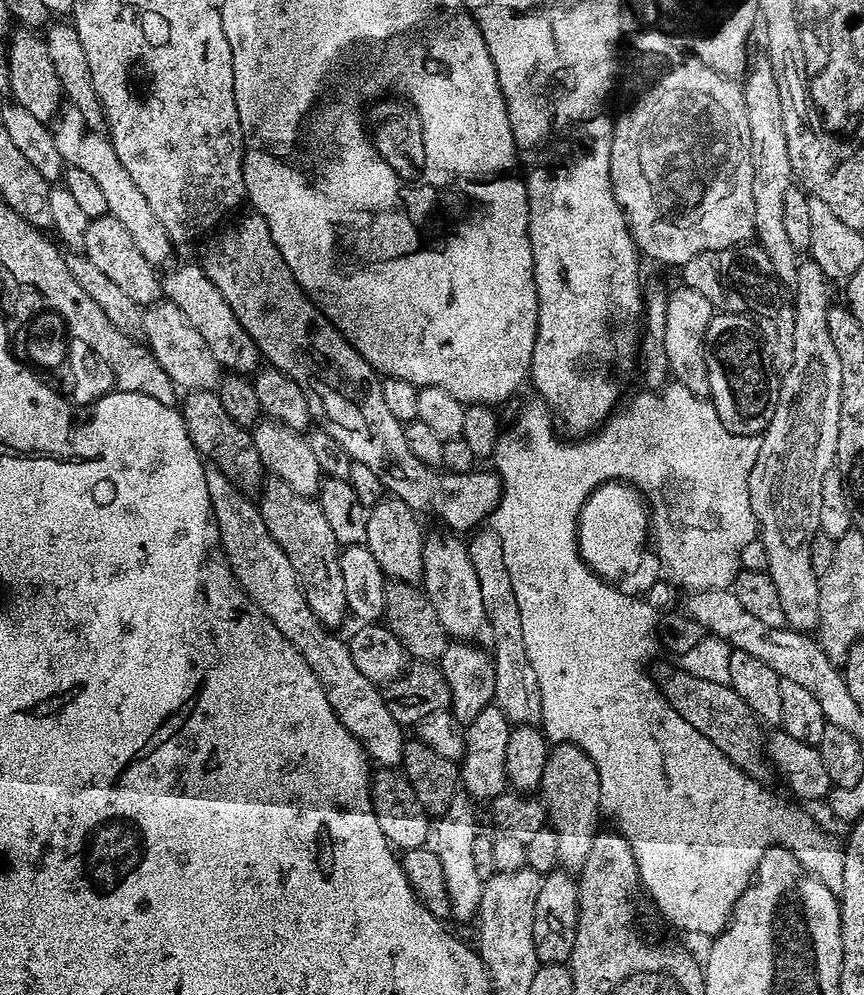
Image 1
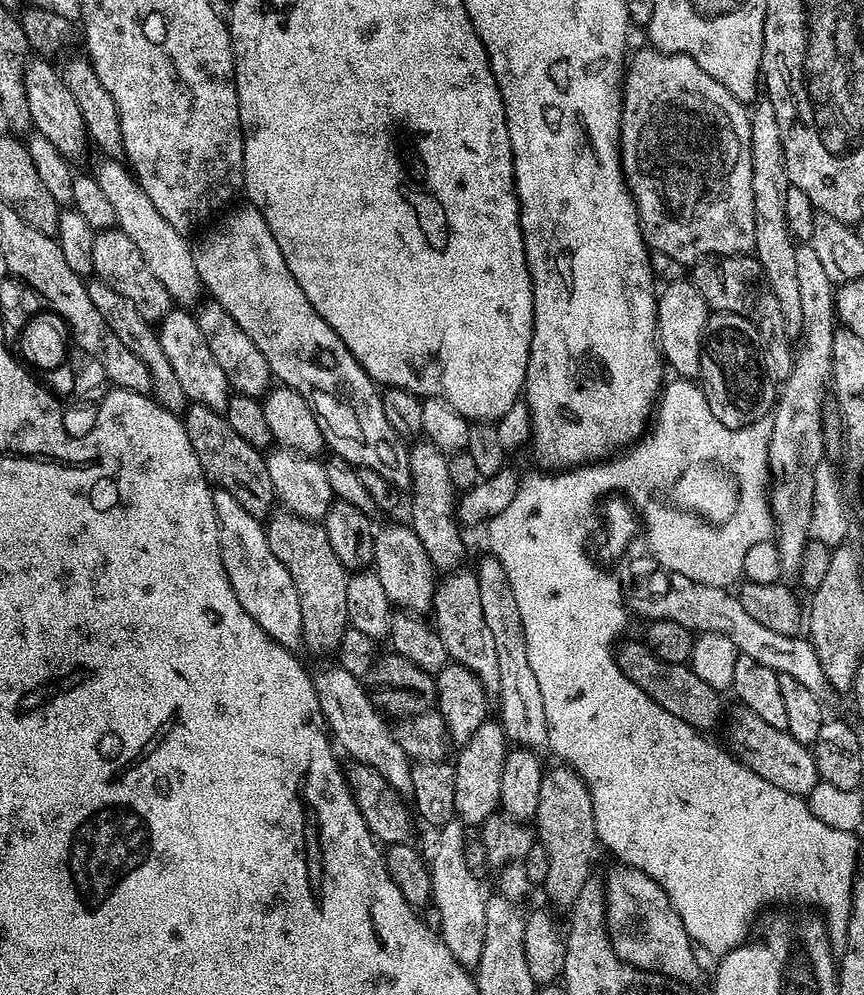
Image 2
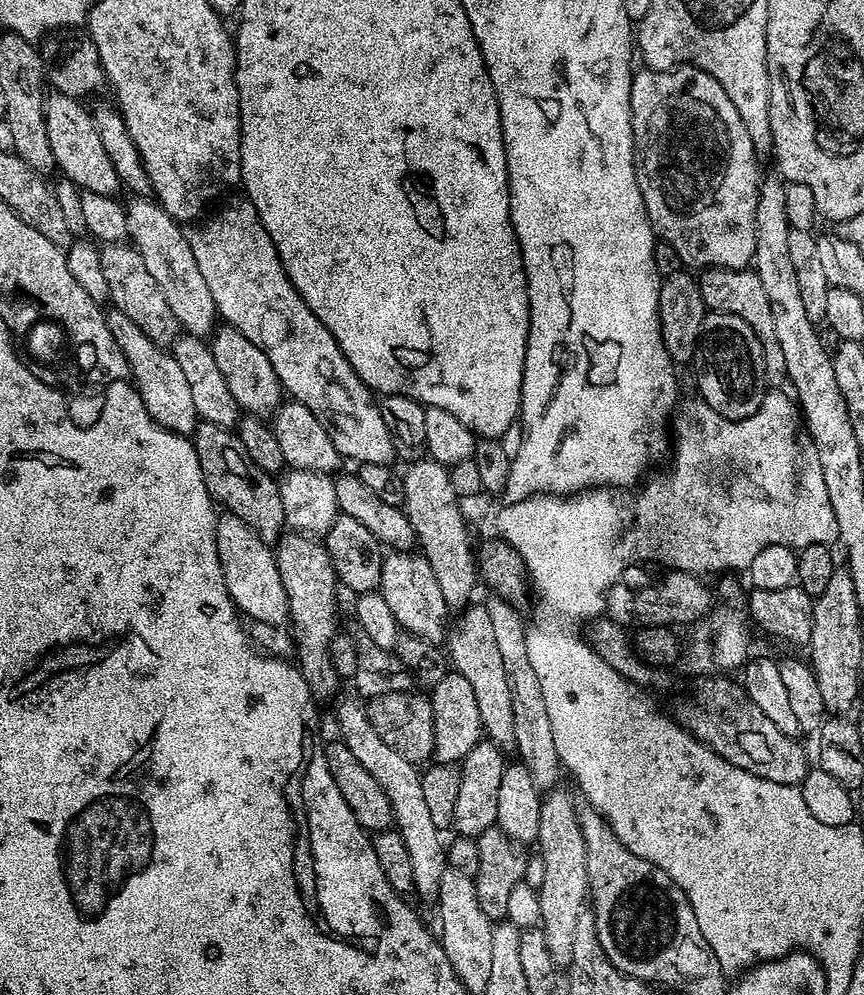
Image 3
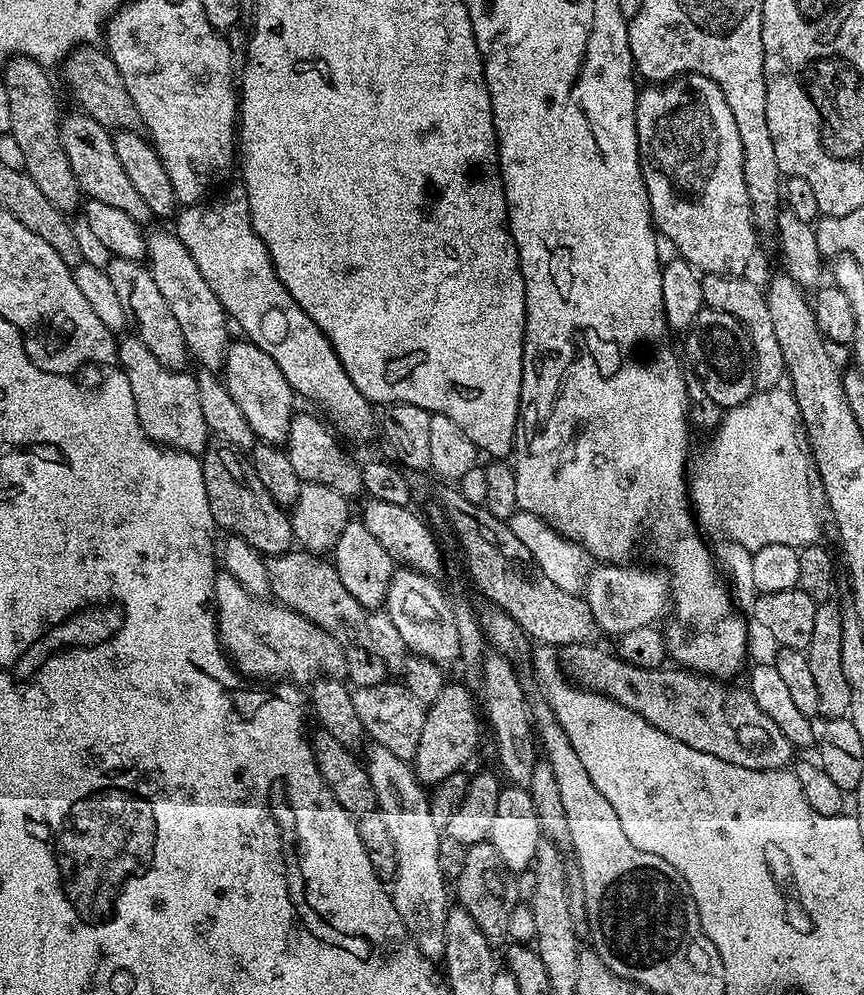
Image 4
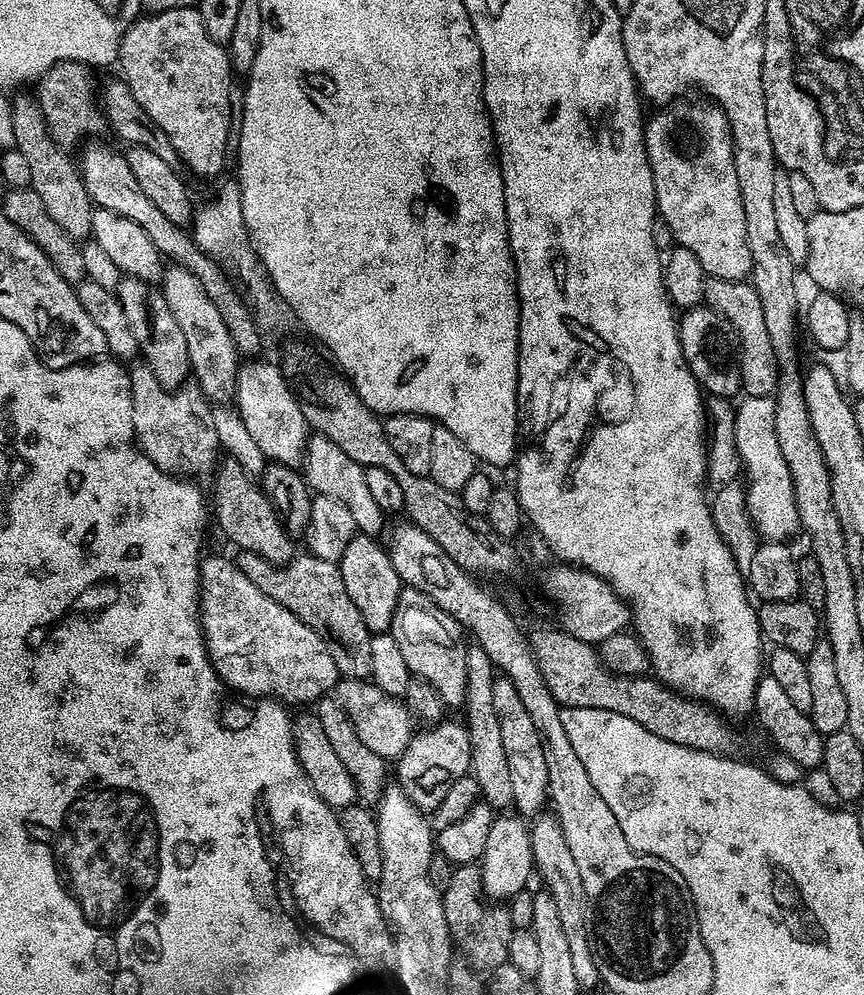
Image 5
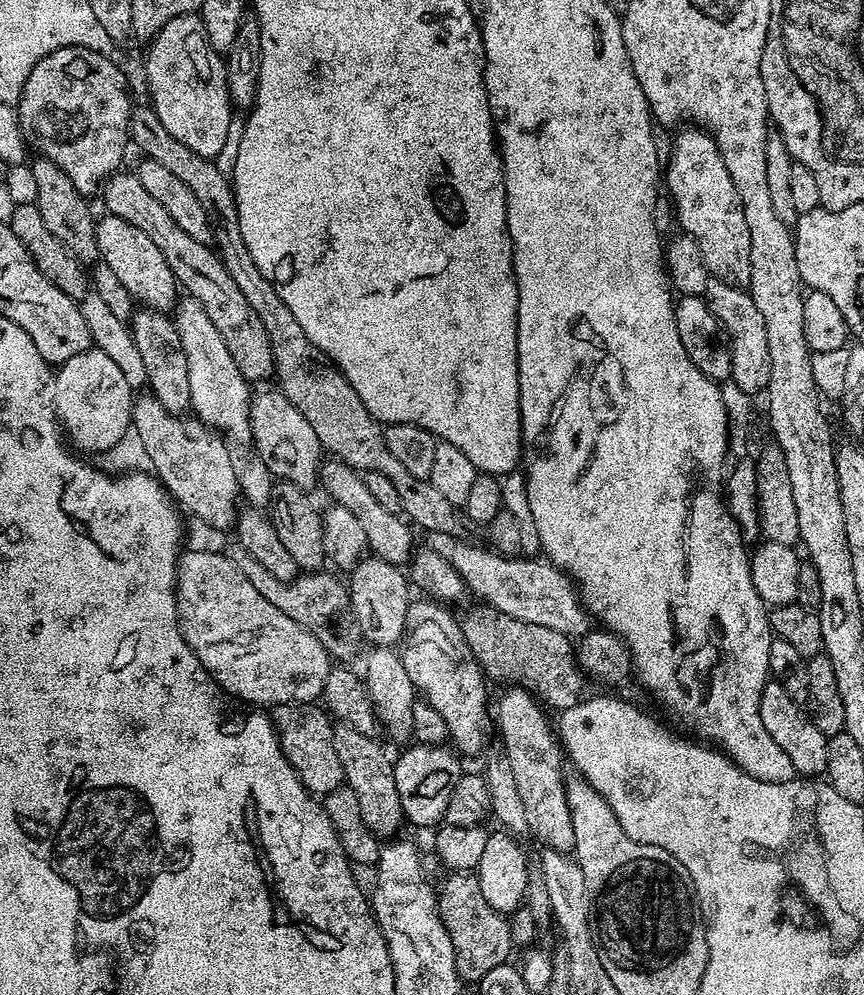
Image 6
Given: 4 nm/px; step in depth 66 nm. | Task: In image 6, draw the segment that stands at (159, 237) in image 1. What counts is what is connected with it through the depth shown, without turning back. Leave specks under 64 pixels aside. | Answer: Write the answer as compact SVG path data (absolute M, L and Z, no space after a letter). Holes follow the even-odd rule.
M191 298L181 299L177 303L174 319L178 338L182 338L182 350L186 353L186 370L190 370L191 411L206 427L223 434L229 441L247 441L252 434L248 392L250 384L238 366L234 366L230 350L226 350L226 342L222 334L218 334L218 326L210 322L209 315L206 310L202 310L199 302Z

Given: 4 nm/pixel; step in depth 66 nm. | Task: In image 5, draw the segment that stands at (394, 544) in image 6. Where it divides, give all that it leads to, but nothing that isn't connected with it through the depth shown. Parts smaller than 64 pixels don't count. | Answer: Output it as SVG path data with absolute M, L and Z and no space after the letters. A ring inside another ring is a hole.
M319 434L309 435L304 445L302 475L313 493L334 498L338 502L342 502L342 506L346 506L346 510L350 510L350 518L354 518L357 533L364 533L376 538L380 536L380 531L382 531L381 533L385 531L386 513L380 509L378 502L374 502L370 489L366 486L366 474L363 466L346 458L346 454L342 454L342 450L338 450L338 446L334 446L334 442L330 442L330 438Z

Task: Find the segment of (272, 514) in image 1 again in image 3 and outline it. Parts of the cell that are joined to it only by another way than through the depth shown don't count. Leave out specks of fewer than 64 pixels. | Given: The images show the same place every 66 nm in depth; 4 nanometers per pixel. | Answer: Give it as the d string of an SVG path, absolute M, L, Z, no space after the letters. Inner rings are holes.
M294 531L281 535L274 546L274 553L282 586L288 594L289 621L293 624L290 630L300 658L298 675L306 678L308 689L317 702L331 701L342 684L330 654L332 641L338 634L336 592L340 590L331 556L321 541Z

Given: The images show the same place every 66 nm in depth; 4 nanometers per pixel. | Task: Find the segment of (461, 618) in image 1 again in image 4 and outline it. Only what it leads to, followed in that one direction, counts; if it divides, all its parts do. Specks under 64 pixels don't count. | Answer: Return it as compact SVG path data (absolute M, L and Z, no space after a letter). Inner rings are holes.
M499 654L485 655L480 668L480 687L478 700L482 705L482 716L492 727L492 736L496 739L496 756L500 759L499 771L509 776L516 786L528 786L531 774L538 759L538 740L534 735L534 726L530 721L530 704L524 700L524 688L516 677L513 661Z

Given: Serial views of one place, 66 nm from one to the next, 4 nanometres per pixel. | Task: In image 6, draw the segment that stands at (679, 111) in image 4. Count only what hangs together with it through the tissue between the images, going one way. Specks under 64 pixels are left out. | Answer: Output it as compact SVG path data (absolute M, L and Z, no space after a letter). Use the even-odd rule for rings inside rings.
M684 126L677 132L680 133L676 136L676 145L666 156L666 184L668 180L668 192L676 203L676 216L684 227L681 229L698 242L698 250L702 250L702 258L715 279L747 285L750 278L750 230L746 230L746 214L742 214L742 198L738 198L738 190L734 190L734 178L730 170L726 170L726 162L722 162L722 154L709 132L695 126Z

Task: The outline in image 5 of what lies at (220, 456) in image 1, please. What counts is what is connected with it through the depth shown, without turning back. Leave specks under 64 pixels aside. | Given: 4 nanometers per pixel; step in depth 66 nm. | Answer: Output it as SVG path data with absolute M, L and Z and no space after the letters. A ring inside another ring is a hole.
M229 458L219 461L215 469L216 489L212 492L212 504L216 507L216 524L224 531L224 536L237 549L253 552L266 562L286 565L297 555L298 549L292 545L293 537L284 527L276 508L268 500L261 485Z

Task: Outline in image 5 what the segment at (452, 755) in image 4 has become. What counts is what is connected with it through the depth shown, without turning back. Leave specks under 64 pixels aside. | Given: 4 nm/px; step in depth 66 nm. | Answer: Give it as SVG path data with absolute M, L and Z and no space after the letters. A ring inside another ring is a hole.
M441 718L431 726L424 726L413 735L412 740L402 750L402 754L395 761L395 779L410 802L418 806L425 814L432 814L446 796L451 783L470 772L472 759L470 758L470 734L467 723Z

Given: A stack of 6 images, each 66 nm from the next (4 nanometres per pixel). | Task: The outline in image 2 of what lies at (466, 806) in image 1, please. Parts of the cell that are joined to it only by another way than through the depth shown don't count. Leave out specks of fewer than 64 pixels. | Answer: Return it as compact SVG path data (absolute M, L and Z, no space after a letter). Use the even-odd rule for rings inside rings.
M453 818L438 828L435 833L436 849L430 852L432 869L432 904L440 915L438 924L439 939L446 942L450 955L466 970L479 965L482 958L482 946L486 942L486 891L480 885L478 877L468 865L468 856L464 853L465 825Z

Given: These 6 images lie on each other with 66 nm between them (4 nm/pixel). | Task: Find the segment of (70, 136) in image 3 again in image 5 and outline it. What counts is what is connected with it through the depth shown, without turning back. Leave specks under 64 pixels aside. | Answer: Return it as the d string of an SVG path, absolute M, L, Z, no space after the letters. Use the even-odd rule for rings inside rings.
M90 144L81 154L80 160L78 156L78 167L82 182L86 186L86 194L93 205L97 208L114 210L114 214L122 214L122 218L130 218L130 222L138 222L138 226L146 230L150 242L154 242L154 246L163 257L168 259L169 256L169 261L181 264L183 268L190 270L190 274L202 284L202 290L210 294L210 302L218 306L218 314L222 314L222 322L226 322L226 330L230 330L230 338L234 342L237 353L244 358L255 357L259 353L256 351L260 348L262 332L249 305L242 299L241 293L229 283L216 261L210 259L193 242L191 235L181 225L170 222L170 218L166 218L166 214L159 212L158 206L154 206L150 198L146 198L146 194L135 181L134 174L130 171L130 164L126 162L124 155L119 151L111 152L104 144Z

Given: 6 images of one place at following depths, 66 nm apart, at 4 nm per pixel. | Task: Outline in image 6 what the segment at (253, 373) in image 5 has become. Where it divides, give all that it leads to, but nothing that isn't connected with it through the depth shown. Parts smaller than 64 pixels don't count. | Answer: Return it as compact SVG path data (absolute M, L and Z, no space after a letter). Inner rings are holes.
M275 387L268 388L251 397L250 400L250 444L253 444L255 455L266 462L266 470L277 481L293 483L305 490L317 487L322 463L322 449L318 434L314 434L310 422L294 410L284 393ZM273 388L273 389L272 389Z

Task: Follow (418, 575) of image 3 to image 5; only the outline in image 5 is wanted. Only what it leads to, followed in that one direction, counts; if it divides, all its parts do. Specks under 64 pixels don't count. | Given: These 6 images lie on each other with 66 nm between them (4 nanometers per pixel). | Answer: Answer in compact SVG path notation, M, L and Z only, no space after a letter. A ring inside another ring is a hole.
M403 587L397 600L392 633L399 642L402 658L415 677L430 682L445 705L463 705L466 694L466 654L468 642L465 631L452 615L448 615L434 600L421 591Z

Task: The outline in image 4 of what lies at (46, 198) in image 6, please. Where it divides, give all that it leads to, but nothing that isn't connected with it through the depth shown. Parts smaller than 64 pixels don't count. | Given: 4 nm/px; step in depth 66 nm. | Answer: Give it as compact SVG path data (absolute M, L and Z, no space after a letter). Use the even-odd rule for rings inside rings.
M13 58L3 65L2 83L6 86L6 95L10 97L10 134L18 147L22 149L24 159L23 172L34 178L34 186L54 202L59 212L71 214L82 204L82 193L70 170L66 152L60 141L61 113L56 113L56 92L48 81L45 67L33 64L28 58Z

